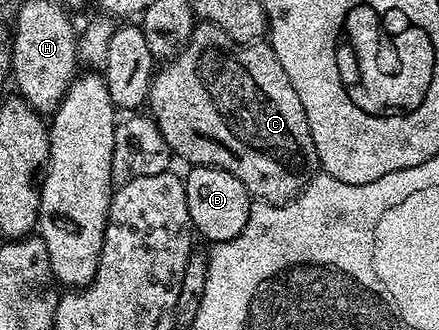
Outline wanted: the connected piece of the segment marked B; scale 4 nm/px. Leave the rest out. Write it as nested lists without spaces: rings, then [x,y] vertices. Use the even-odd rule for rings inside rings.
[[[192,166],[188,175],[185,175],[185,197],[189,205],[189,217],[194,234],[203,239],[208,239],[208,244],[214,245],[221,241],[233,241],[245,229],[245,221],[249,221],[249,213],[253,197],[229,173],[220,167]]]

